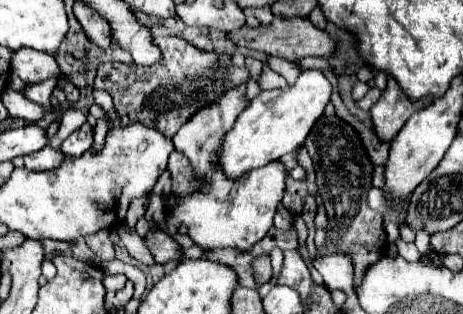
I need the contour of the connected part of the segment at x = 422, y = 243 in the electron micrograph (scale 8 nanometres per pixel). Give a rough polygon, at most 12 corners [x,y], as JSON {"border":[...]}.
{"border":[[418,231],[414,245],[420,255],[434,253],[428,249],[428,239],[424,231]]}

